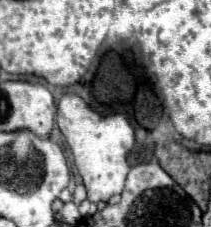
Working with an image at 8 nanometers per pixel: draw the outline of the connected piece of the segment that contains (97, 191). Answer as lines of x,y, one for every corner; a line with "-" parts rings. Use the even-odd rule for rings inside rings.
65,94
59,100
57,126
65,136
73,154
73,162
83,178
83,184
87,188
87,200
107,202
113,194
121,194
131,168
127,162
127,154
135,144
133,126
129,124
129,120
123,114
103,118
95,110
85,106
85,102
77,94

